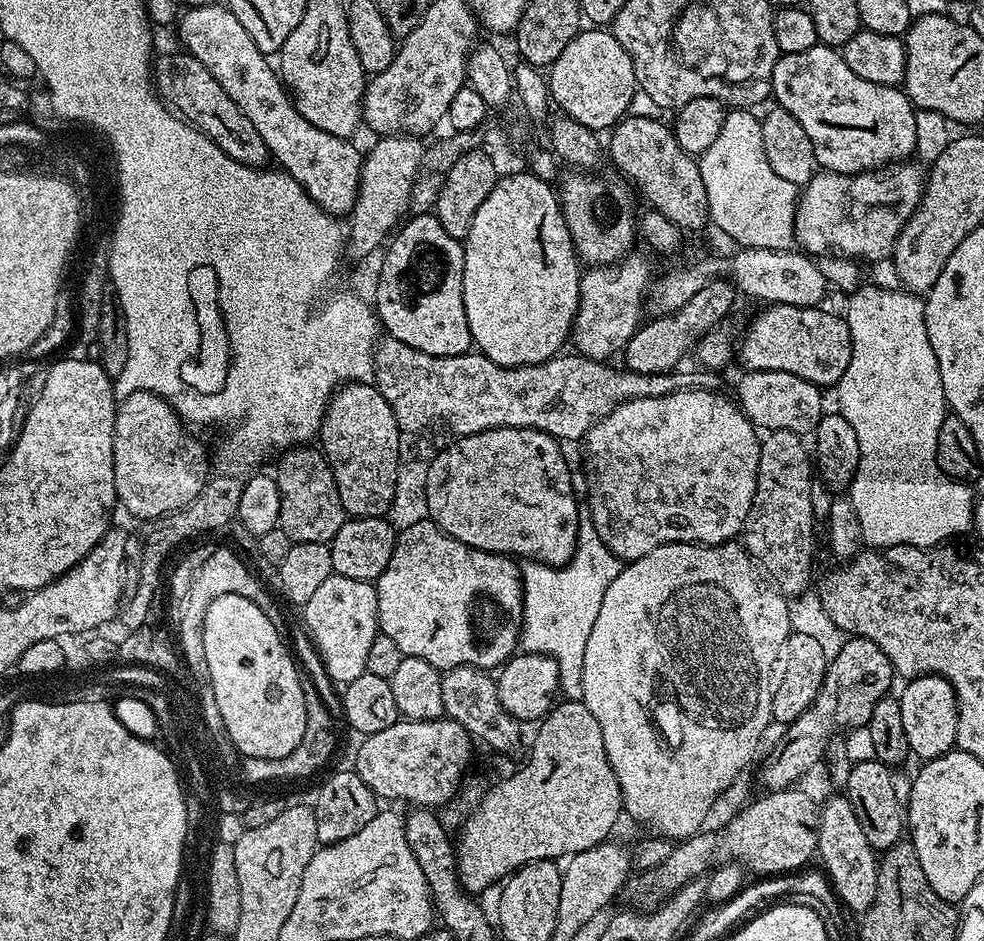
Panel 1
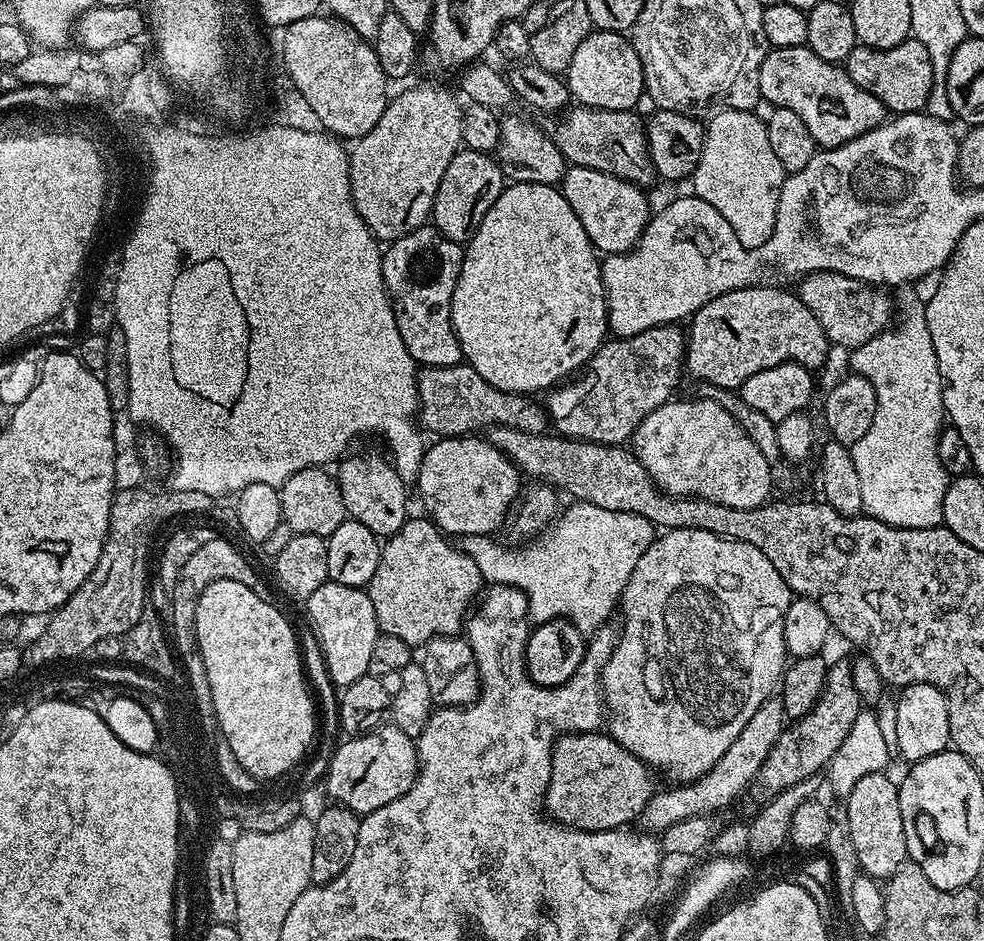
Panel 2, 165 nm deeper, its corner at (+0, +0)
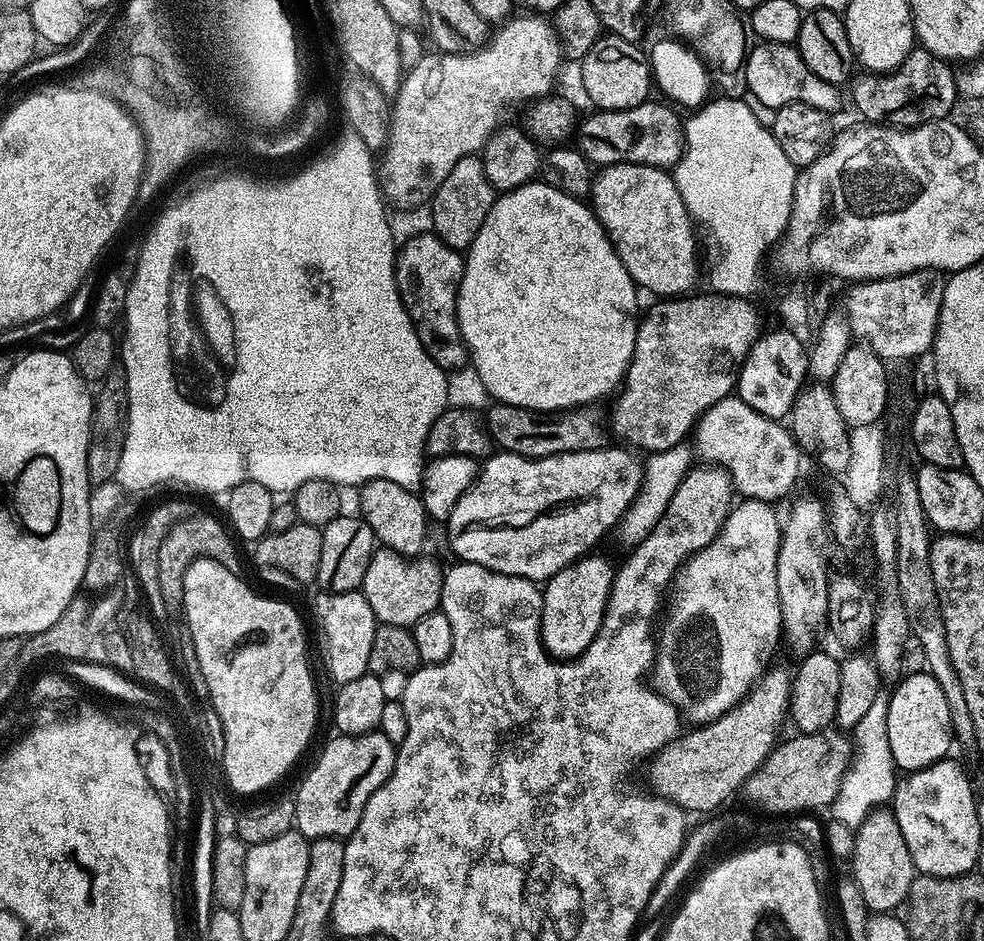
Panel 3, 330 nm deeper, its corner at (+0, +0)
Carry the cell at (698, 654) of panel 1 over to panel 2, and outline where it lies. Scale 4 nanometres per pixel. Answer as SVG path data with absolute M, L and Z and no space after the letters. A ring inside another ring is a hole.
M674 528L657 535L646 554L638 558L638 566L634 566L634 574L630 574L624 591L619 596L618 612L624 615L624 629L619 629L610 662L606 662L600 675L600 690L604 694L604 706L610 717L610 724L612 720L612 737L649 768L657 773L665 772L672 779L669 781L691 782L699 776L705 776L716 765L718 758L722 758L722 754L730 750L730 742L738 738L738 733L742 726L746 726L746 722L750 722L754 710L758 710L758 706L762 706L762 702L773 695L774 689L781 683L786 667L784 615L793 599L794 593L786 586L786 582L782 582L782 574L774 570L774 562L770 562L770 558L766 558L762 550L750 546L745 540L727 540L706 530L689 528Z

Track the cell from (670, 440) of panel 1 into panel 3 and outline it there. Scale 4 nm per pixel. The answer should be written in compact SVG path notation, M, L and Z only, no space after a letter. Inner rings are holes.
M735 394L700 415L694 427L694 440L695 436L695 455L699 459L701 456L705 465L724 469L741 497L777 502L795 486L800 476L802 453L791 431L781 421L758 414L758 410L746 406Z

